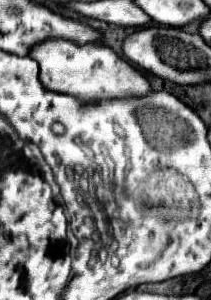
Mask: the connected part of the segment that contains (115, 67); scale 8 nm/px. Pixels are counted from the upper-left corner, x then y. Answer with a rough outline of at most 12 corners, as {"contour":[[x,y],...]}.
{"contour":[[47,38],[29,52],[49,90],[83,102],[149,94],[111,48]]}

